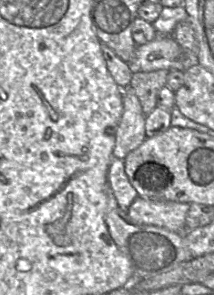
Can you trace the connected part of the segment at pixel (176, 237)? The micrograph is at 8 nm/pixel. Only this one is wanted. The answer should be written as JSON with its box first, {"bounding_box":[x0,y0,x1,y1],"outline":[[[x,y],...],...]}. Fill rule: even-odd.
{"bounding_box":[105,187,194,279],"outline":[[[107,187],[107,210],[105,222],[109,233],[119,250],[130,261],[135,279],[143,279],[170,271],[178,264],[192,260],[194,257],[184,241],[184,233],[176,233],[163,227],[137,224],[127,211],[121,209],[111,188]]]}

